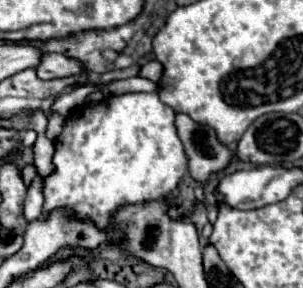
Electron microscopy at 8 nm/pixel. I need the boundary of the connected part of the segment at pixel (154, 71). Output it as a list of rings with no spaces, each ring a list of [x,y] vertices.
[[[149,60],[149,62],[147,62],[143,68],[141,68],[139,76],[145,76],[145,78],[149,78],[149,80],[153,80],[153,82],[159,82],[161,72],[163,72],[161,64],[159,64],[157,60]]]

